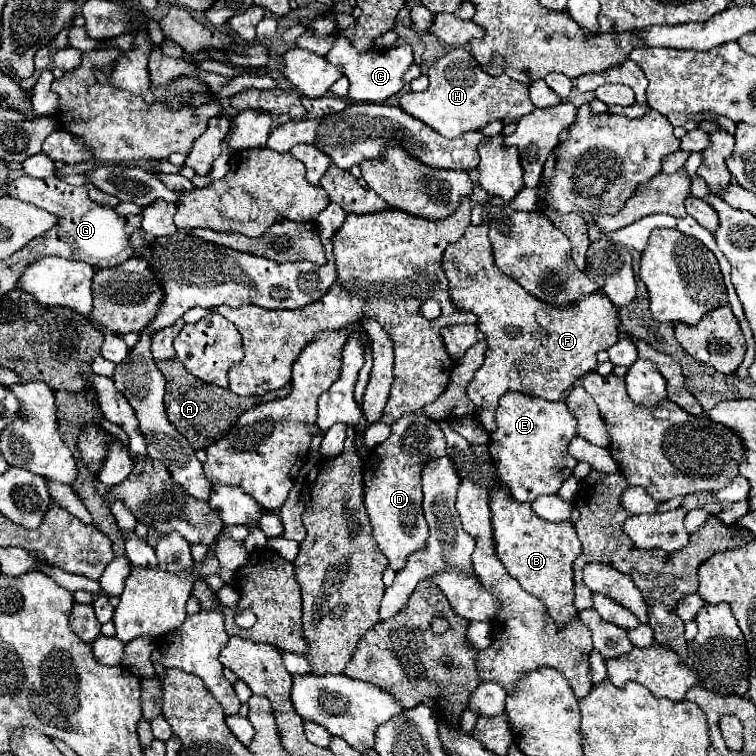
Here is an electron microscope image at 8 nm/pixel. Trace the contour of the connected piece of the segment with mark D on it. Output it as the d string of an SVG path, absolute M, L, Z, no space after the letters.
M421 412L405 414L391 424L391 436L379 446L371 448L365 458L363 480L365 480L365 508L371 520L373 538L379 550L387 556L389 566L399 572L411 554L425 548L429 538L429 526L423 516L423 492L421 492L421 470L429 458L447 454L447 442L441 428L425 418Z

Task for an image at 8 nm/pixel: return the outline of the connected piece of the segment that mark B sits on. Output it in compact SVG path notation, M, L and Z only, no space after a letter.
M495 488L493 492L489 492L489 506L491 506L491 524L493 524L493 540L495 540L495 552L499 556L499 560L503 562L503 566L507 568L507 572L517 578L517 582L521 584L523 590L527 590L529 594L537 596L545 606L547 612L551 614L551 618L565 626L569 624L569 620L575 616L575 606L573 606L573 562L575 558L581 554L581 542L575 534L573 524L567 522L547 522L541 520L531 504L521 504L515 498L511 498L511 494L507 492L507 488Z

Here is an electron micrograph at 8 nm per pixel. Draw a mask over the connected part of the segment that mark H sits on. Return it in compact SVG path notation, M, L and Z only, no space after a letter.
M455 48L437 58L429 72L429 88L425 92L409 92L399 96L399 108L409 116L431 126L443 138L459 138L471 130L483 130L493 120L519 120L535 106L529 102L527 84L515 82L509 76L487 76L475 58L465 48Z

